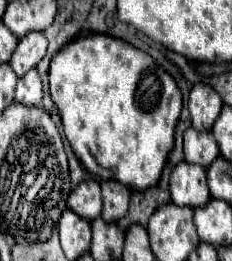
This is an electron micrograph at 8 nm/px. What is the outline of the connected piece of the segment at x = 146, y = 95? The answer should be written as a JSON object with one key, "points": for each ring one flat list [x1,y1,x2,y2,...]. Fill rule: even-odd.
{"points":[[107,34,77,36,53,56,49,68,49,92,73,152,91,174,99,178,117,178,131,190,145,190,157,184,167,154,173,148,173,134,183,98,175,80,163,72,147,52]]}

